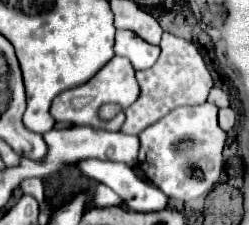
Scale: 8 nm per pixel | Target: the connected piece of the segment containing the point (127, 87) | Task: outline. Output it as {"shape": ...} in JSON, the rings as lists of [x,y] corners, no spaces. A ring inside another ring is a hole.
{"shape":[[[113,57],[91,81],[87,81],[81,87],[63,91],[51,105],[51,115],[57,123],[73,123],[73,125],[85,125],[85,127],[95,127],[95,129],[105,129],[105,131],[119,131],[123,121],[125,121],[125,113],[119,113],[113,121],[101,121],[97,117],[97,109],[105,103],[117,103],[123,109],[127,109],[129,105],[133,105],[139,97],[139,83],[135,79],[135,69],[129,63],[129,59],[125,57]]]}

